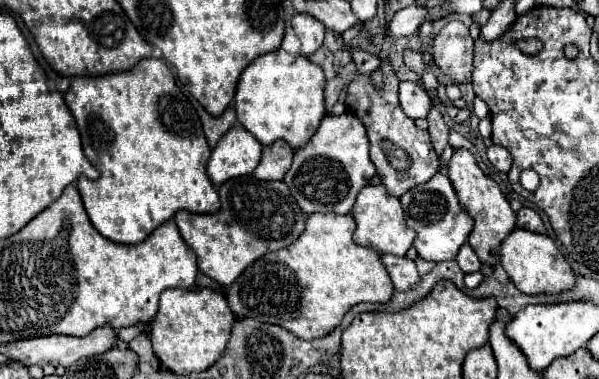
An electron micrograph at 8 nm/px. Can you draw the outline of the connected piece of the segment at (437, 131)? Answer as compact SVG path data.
M431 108L427 114L427 122L429 122L429 136L431 136L431 144L435 148L437 154L441 154L441 150L447 146L447 130L449 126L445 124L445 118L441 116L441 112L437 108Z

